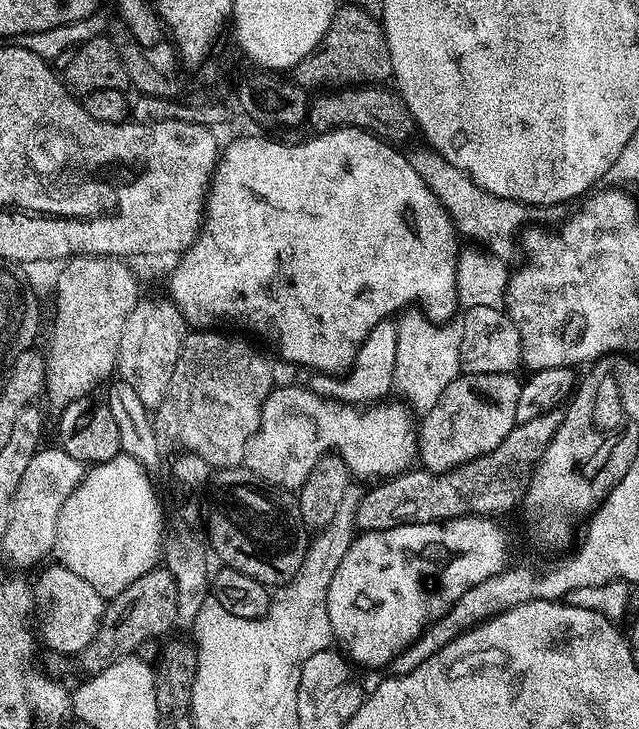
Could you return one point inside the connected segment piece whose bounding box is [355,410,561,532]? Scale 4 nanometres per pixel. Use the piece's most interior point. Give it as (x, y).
(494, 482)

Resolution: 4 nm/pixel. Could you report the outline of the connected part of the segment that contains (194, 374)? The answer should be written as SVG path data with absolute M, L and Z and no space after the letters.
M192 330L185 335L170 390L154 410L156 431L165 441L198 454L216 470L243 465L246 442L258 430L262 406L274 387L267 358L246 341L222 333Z

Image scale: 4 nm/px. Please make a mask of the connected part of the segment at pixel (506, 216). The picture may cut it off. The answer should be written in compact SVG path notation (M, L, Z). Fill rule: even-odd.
M425 148L409 153L411 165L418 170L419 176L442 202L448 216L461 237L468 237L472 242L482 245L496 257L509 261L518 248L518 233L523 229L529 207L517 200L498 198L489 191L482 190L469 176L458 170L452 163L446 162L433 148ZM522 226L522 227L521 227ZM518 231L518 232L517 232ZM517 232L517 236L516 236Z

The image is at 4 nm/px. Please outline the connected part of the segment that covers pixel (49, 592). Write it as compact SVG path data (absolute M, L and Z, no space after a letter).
M54 562L50 568L46 569L40 578L40 588L38 586L38 596L42 601L44 599L44 621L38 628L39 635L44 635L44 640L56 652L73 652L79 654L84 648L96 637L96 631L100 629L100 619L104 613L105 597L98 594L98 590L94 590L94 586L90 586L90 582L86 582L86 578L78 578L78 574L74 574L70 569L65 568L63 564Z

